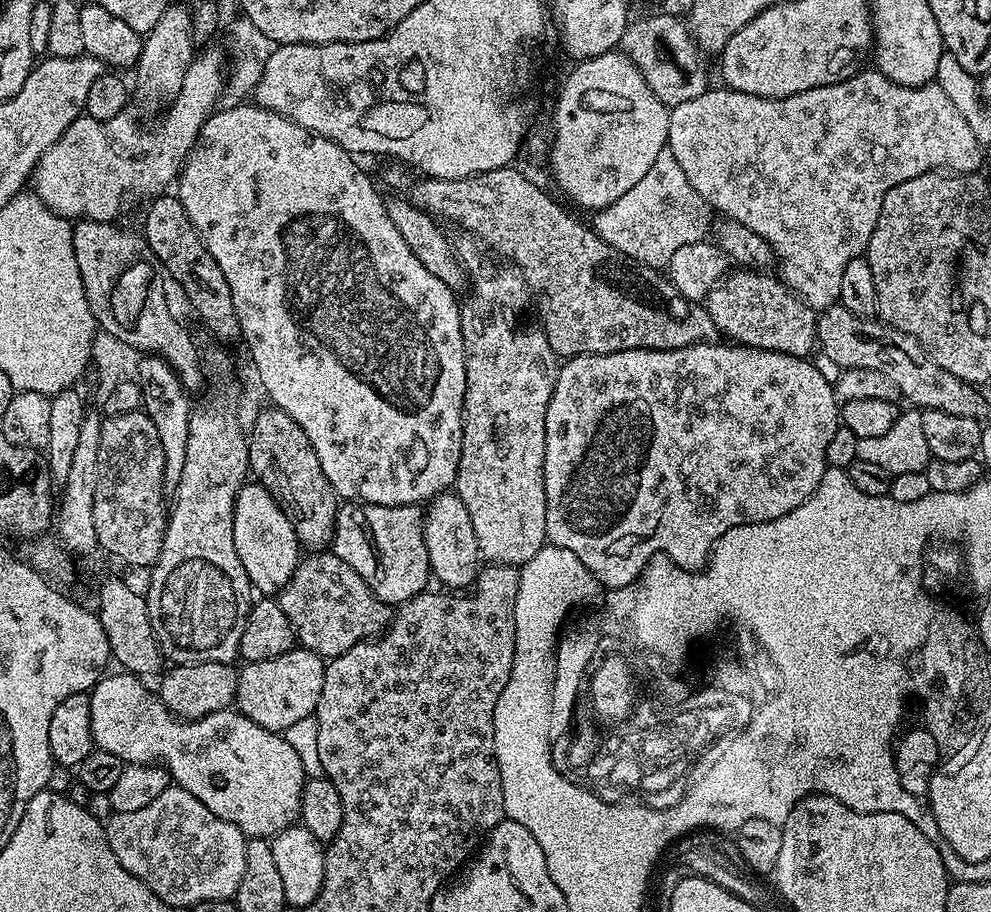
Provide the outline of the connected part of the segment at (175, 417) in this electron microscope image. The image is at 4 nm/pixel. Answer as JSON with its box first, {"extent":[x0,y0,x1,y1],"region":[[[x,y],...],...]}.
{"extent":[134,354,194,493],"region":[[[144,354],[136,364],[134,379],[140,384],[142,410],[154,422],[158,430],[158,439],[162,442],[164,455],[164,491],[175,493],[182,478],[182,466],[186,466],[186,438],[190,438],[190,418],[194,411],[193,397],[184,388],[178,374],[158,354]]]}

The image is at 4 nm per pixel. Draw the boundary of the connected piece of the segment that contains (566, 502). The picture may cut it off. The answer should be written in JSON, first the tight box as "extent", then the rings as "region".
{"extent":[544,342,841,590],"region":[[[705,342],[702,344],[691,344],[685,348],[678,350],[622,350],[614,354],[602,354],[601,356],[574,356],[565,359],[559,365],[556,373],[556,385],[554,386],[554,394],[550,398],[550,406],[546,406],[546,462],[544,463],[544,481],[546,482],[546,534],[548,535],[547,543],[554,546],[562,546],[562,550],[570,550],[573,554],[578,554],[578,558],[583,564],[589,568],[592,575],[596,577],[601,585],[604,584],[608,590],[624,590],[634,576],[643,573],[646,565],[651,561],[652,557],[661,554],[673,560],[680,568],[685,568],[687,572],[698,572],[705,567],[708,557],[713,546],[718,542],[718,538],[722,538],[722,534],[726,534],[726,530],[730,530],[734,526],[742,526],[743,524],[761,524],[767,520],[777,520],[782,518],[782,514],[790,514],[790,510],[794,510],[798,506],[802,506],[802,502],[806,502],[806,498],[810,498],[810,494],[814,494],[814,490],[818,486],[818,482],[822,482],[822,474],[828,468],[828,459],[826,458],[826,445],[830,443],[830,438],[834,438],[834,430],[841,427],[840,409],[841,405],[836,399],[834,384],[831,379],[827,380],[814,365],[811,359],[802,356],[791,356],[790,354],[778,354],[777,352],[763,352],[760,348],[745,348],[737,346],[732,342],[720,342],[724,344],[716,344],[717,342]]]}

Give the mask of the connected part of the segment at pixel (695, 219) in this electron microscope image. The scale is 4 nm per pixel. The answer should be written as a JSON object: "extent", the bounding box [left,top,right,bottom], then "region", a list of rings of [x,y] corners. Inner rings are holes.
{"extent":[592,146,708,270],"region":[[[665,146],[658,154],[657,161],[650,166],[649,173],[633,189],[593,215],[592,227],[625,257],[662,270],[679,247],[705,239],[708,226],[706,214],[706,202],[690,186],[682,166],[678,165],[673,152]]]}

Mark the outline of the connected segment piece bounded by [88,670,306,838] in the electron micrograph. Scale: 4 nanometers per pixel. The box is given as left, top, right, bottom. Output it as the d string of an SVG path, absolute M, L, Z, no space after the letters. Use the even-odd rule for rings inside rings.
M123 670L117 671L117 673L117 676L108 674L100 679L88 697L88 701L90 702L90 730L92 731L92 742L95 747L101 748L102 750L110 750L110 754L118 754L118 758L122 758L125 764L155 764L159 762L163 767L168 769L169 777L171 777L179 787L190 790L190 794L194 794L194 798L198 798L198 802L202 802L202 806L206 806L214 814L218 814L218 818L222 818L226 822L238 826L238 830L243 832L245 837L271 838L279 834L282 830L293 827L293 825L297 823L300 814L300 799L302 798L302 790L304 789L306 779L302 762L298 762L298 754L292 756L266 754L266 746L264 746L264 728L258 726L258 722L246 718L238 710L215 712L201 720L182 720L179 716L174 715L174 713L160 701L159 695L157 695L153 689L151 692L151 690L144 685L147 683L145 683L141 677L131 675Z

